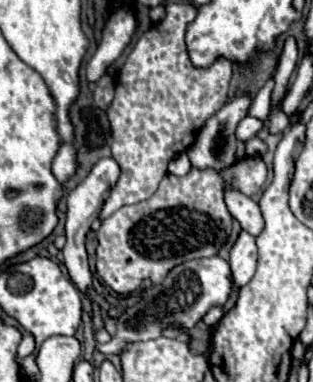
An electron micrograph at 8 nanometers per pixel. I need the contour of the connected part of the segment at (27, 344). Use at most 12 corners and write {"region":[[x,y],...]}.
{"region":[[24,331],[16,359],[22,361],[34,351],[34,339]]}

